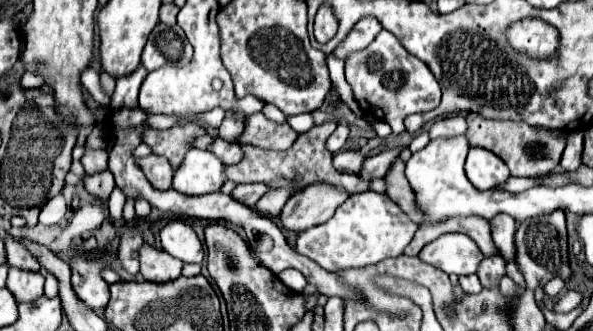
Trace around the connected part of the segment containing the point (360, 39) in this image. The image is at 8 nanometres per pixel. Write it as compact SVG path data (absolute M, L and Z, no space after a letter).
M367 16L367 18L361 18L355 26L353 26L353 30L351 30L351 34L345 38L345 42L333 52L337 58L341 58L341 60L345 60L353 50L363 50L363 46L369 46L369 42L373 42L373 38L381 32L381 24L377 22L377 18L373 18L373 16Z

